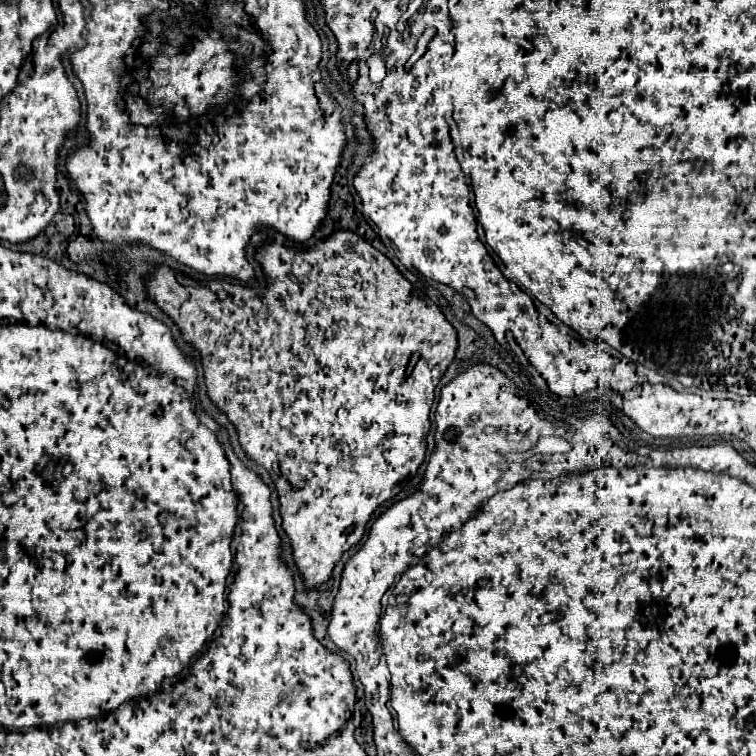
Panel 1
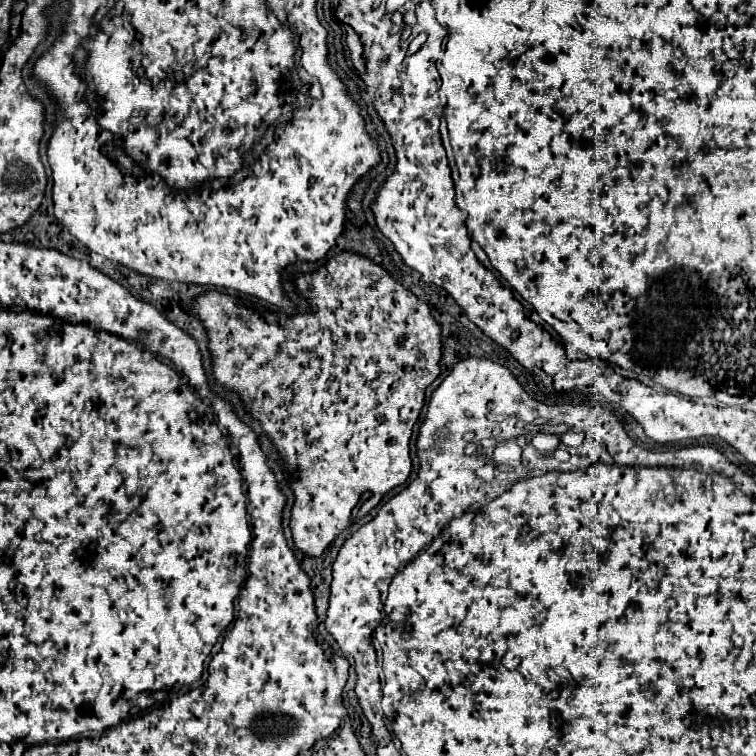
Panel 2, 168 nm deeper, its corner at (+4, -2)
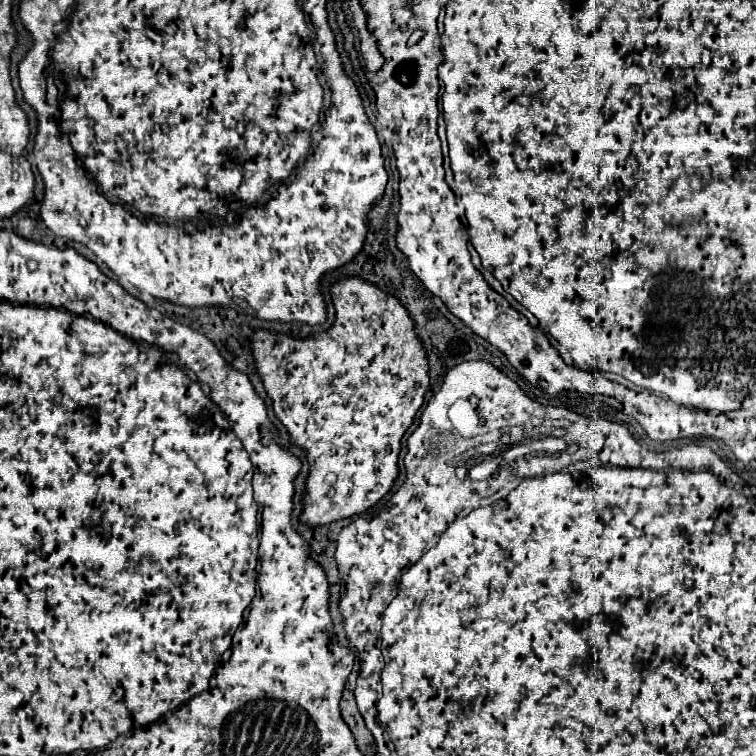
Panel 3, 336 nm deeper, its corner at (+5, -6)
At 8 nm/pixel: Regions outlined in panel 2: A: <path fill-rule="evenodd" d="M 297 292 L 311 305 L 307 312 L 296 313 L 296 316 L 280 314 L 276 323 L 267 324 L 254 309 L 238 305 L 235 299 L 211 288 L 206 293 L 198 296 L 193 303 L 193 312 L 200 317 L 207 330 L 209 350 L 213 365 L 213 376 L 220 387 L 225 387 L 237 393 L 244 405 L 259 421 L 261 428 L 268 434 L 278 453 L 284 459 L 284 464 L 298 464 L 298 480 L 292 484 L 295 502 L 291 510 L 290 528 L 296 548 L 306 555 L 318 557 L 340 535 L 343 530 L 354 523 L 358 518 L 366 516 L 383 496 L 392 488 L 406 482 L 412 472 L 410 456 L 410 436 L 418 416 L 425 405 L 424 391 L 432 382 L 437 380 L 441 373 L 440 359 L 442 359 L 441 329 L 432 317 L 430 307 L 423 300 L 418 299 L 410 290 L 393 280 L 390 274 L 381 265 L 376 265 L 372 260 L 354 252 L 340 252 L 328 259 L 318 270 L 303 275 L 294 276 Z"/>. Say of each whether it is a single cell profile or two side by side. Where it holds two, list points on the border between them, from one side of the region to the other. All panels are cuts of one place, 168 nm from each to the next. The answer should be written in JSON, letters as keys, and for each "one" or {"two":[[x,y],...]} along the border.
{"A":"one"}

